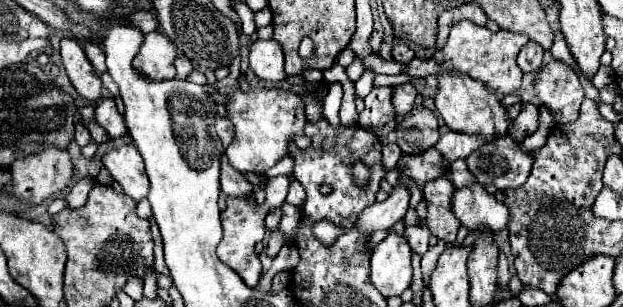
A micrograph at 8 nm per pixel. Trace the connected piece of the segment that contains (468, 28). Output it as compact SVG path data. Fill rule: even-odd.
M459 21L457 25L453 25L443 49L435 51L433 57L429 57L429 59L415 57L409 63L405 73L413 75L413 77L429 77L429 75L445 73L445 71L461 73L461 75L469 75L469 77L485 83L489 87L489 91L493 91L497 95L509 95L521 87L523 73L517 67L515 59L517 59L521 47L527 43L529 43L529 37L525 37L523 33L509 33L509 31L491 33L487 27L473 25L471 21Z

